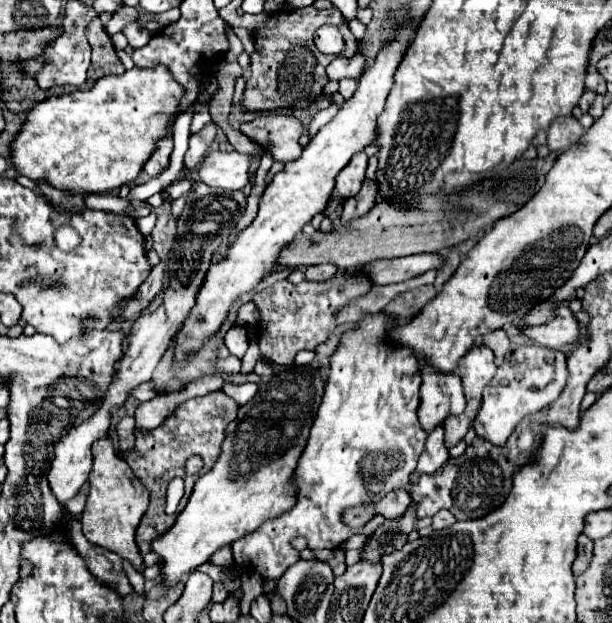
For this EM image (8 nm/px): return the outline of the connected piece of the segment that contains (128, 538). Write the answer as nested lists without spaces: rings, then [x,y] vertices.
[[[101,438],[91,446],[93,450],[93,470],[89,474],[89,496],[85,510],[81,514],[83,534],[93,542],[99,544],[127,560],[139,570],[143,566],[143,558],[135,544],[135,528],[149,506],[149,494],[141,482],[137,482],[135,474],[127,466],[127,462],[119,456],[113,446],[113,438]]]

